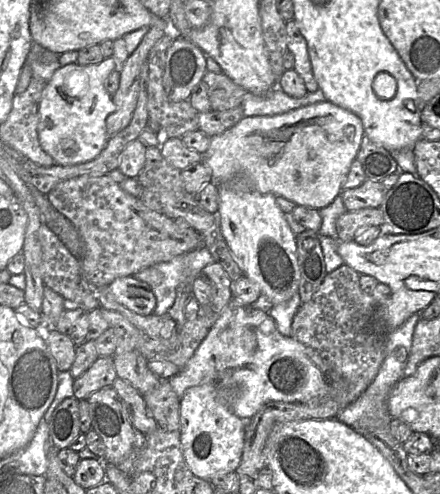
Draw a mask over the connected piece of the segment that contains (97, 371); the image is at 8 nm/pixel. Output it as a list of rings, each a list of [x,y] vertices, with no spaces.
[[[99,356],[81,376],[74,379],[73,396],[87,400],[93,393],[113,385],[116,377],[114,356]]]

